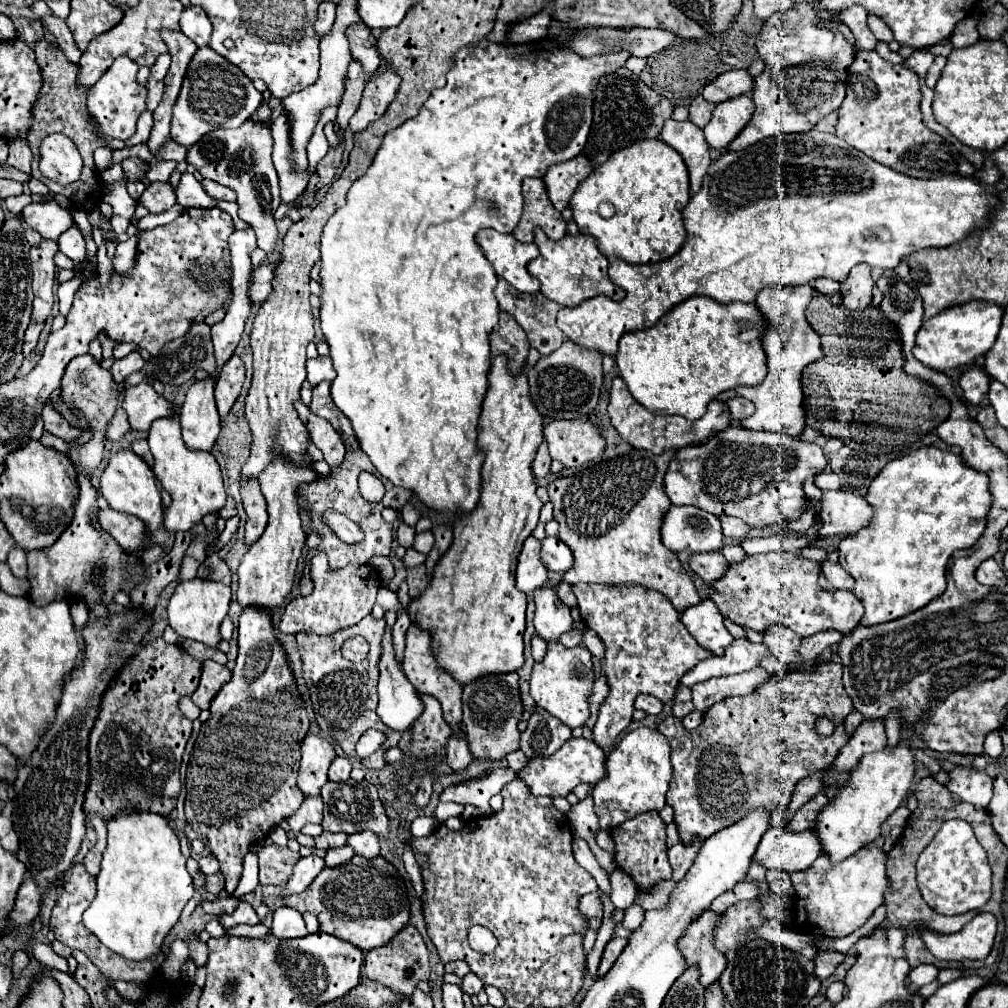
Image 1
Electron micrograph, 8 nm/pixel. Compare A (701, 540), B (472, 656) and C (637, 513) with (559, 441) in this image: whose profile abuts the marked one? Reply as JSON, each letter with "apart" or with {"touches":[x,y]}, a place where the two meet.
{"A":"apart","B":{"touches":[542,431]},"C":{"touches":[588,464]}}

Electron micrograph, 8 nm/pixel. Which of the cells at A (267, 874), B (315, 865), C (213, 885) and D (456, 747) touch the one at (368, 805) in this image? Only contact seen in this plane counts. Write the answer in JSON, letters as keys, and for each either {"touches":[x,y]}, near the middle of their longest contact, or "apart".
{"A":"apart","B":"apart","C":"apart","D":"apart"}

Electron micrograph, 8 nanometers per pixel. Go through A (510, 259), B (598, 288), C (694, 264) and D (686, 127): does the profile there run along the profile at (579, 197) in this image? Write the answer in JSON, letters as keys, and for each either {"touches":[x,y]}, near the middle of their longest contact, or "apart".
{"A":"apart","B":{"touches":[596,244]},"C":{"touches":[668,257]},"D":{"touches":[682,160]}}

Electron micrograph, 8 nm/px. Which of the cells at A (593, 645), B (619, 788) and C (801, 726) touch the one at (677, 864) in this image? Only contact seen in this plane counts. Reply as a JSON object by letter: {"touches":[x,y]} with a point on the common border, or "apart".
{"A":"apart","B":"apart","C":{"touches":[691,842]}}

